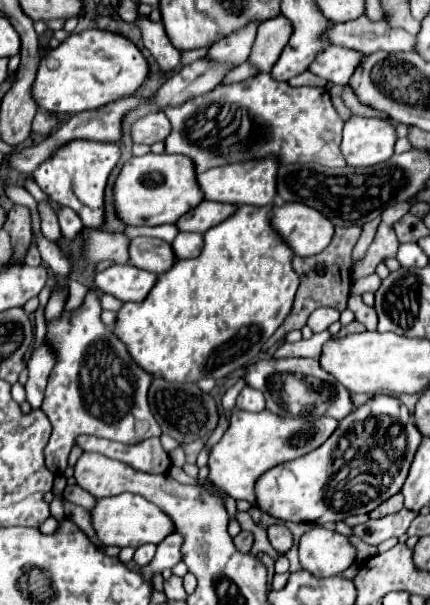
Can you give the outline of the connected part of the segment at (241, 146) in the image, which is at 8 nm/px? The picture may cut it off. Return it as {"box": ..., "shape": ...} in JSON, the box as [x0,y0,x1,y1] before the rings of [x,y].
{"box":[166,73,344,173],"shape":[[[262,73],[250,77],[242,83],[232,83],[224,87],[216,87],[210,93],[190,99],[182,107],[170,109],[172,133],[168,135],[166,153],[184,153],[194,159],[198,173],[208,169],[236,163],[242,159],[258,159],[264,155],[278,155],[282,163],[310,163],[318,161],[328,167],[344,167],[344,157],[340,153],[342,139],[342,119],[338,117],[330,95],[324,87],[292,87],[284,81],[276,81],[272,75]]]}

